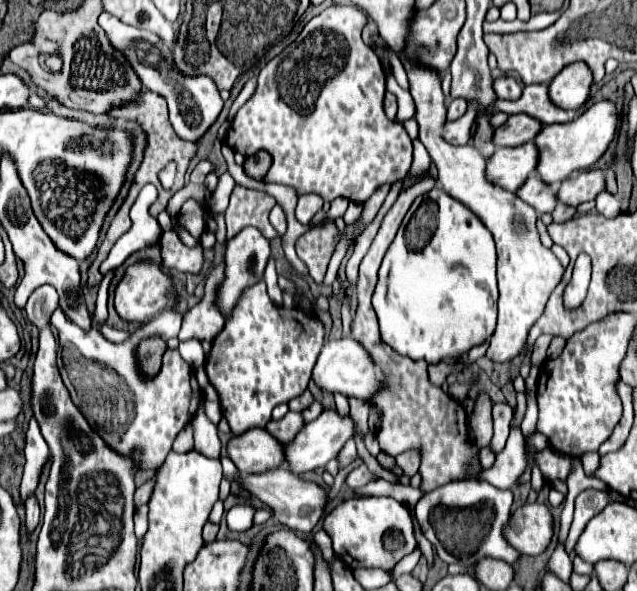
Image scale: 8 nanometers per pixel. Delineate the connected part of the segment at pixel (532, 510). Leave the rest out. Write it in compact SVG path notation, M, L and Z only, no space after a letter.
M525 504L511 514L507 540L521 554L539 556L553 540L553 516L545 504Z

